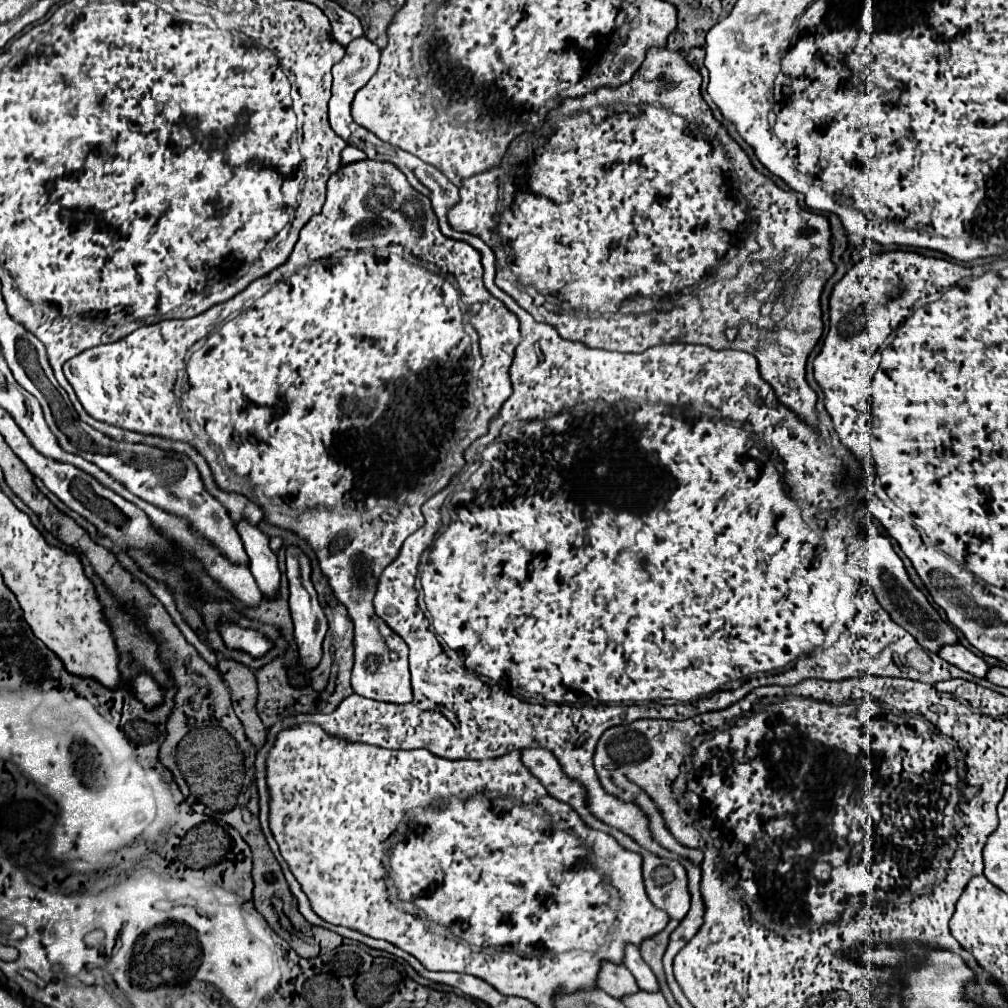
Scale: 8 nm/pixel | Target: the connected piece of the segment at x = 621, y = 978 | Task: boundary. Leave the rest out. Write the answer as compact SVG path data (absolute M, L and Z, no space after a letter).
M603 962L603 966L601 966L599 988L617 1000L631 996L633 992L639 992L639 986L637 986L633 974L625 966L615 966L611 962Z

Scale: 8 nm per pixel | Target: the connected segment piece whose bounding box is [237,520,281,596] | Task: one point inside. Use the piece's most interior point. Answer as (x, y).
(262, 560)

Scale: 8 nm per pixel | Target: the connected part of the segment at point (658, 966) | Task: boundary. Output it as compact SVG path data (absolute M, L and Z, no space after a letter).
M671 920L663 932L659 932L657 936L653 936L653 938L649 938L641 944L641 956L651 966L651 970L655 972L659 986L661 986L661 992L667 998L669 1004L673 1004L675 1000L673 1000L673 994L669 992L669 986L667 986L667 980L665 980L663 954L665 954L665 944L669 944L669 932L673 932L673 928L677 928L677 924L679 924L679 920Z

